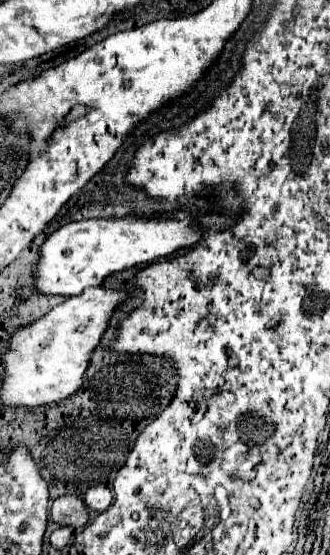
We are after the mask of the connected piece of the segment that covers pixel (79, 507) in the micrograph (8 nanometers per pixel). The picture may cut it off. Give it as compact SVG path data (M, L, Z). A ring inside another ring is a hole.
M62 495L52 503L50 517L54 523L58 523L62 527L70 525L74 529L82 529L88 523L88 509L80 497Z

